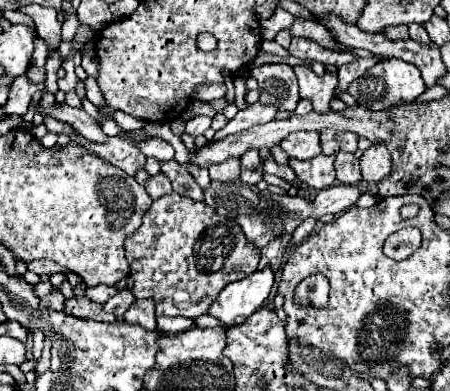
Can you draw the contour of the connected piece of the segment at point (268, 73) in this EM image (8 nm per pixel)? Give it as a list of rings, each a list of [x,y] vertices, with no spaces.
[[[265,64],[251,70],[251,76],[259,82],[263,104],[277,104],[281,110],[295,110],[299,102],[299,88],[297,76],[289,64]]]

